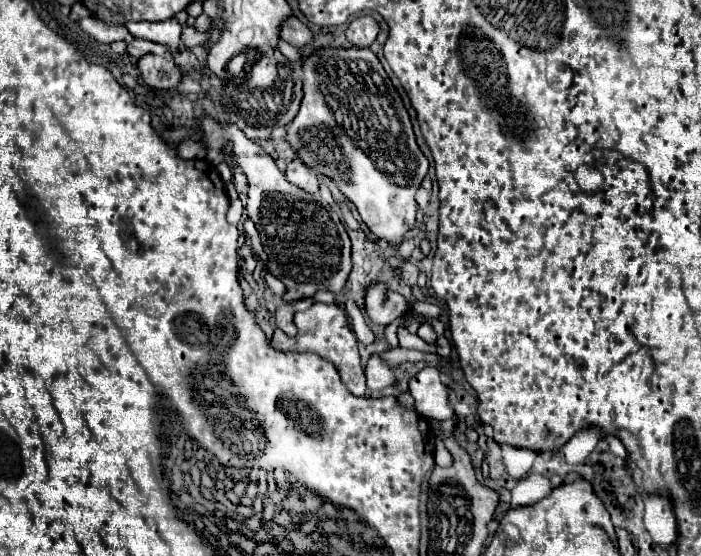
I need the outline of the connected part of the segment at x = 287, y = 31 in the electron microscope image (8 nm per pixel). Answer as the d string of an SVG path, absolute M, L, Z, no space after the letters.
M290 17L284 25L282 25L282 39L292 43L294 47L308 47L314 43L314 35L312 31L298 19L298 17Z

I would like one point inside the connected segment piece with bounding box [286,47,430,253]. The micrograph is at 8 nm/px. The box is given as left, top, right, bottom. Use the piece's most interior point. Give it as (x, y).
(352, 125)

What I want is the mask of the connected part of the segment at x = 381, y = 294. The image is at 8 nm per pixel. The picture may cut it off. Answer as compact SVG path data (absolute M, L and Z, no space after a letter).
M384 283L368 287L366 311L374 323L390 325L394 319L402 317L406 309L408 309L406 299L396 291L388 291Z

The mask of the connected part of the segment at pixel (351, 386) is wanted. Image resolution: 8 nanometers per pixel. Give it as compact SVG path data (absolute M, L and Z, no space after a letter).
M314 303L304 313L294 315L294 325L298 327L296 337L286 337L280 329L274 331L274 337L272 337L270 343L276 351L284 351L284 353L286 351L298 351L298 353L310 351L310 353L316 353L316 355L334 363L342 383L348 387L350 393L354 393L354 395L366 393L366 379L364 379L364 369L362 369L358 347L356 347L356 337L350 331L350 323L346 319L346 313L336 303L332 303L332 305Z

